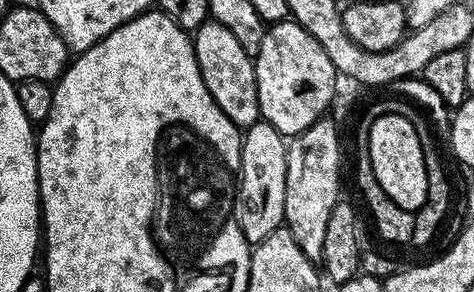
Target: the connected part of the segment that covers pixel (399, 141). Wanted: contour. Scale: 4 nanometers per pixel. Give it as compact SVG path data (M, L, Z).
M384 114L372 119L369 126L366 155L373 166L373 174L383 192L390 196L399 207L413 212L422 208L428 191L426 160L418 132L406 116Z

